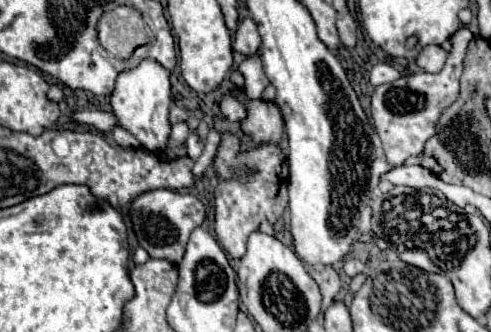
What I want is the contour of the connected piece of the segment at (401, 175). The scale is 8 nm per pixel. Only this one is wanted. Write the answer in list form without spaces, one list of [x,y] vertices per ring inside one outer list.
[[[400,166],[400,168],[384,174],[382,178],[390,180],[394,186],[408,186],[418,192],[426,186],[434,186],[432,178],[436,178],[436,176],[422,166]]]

